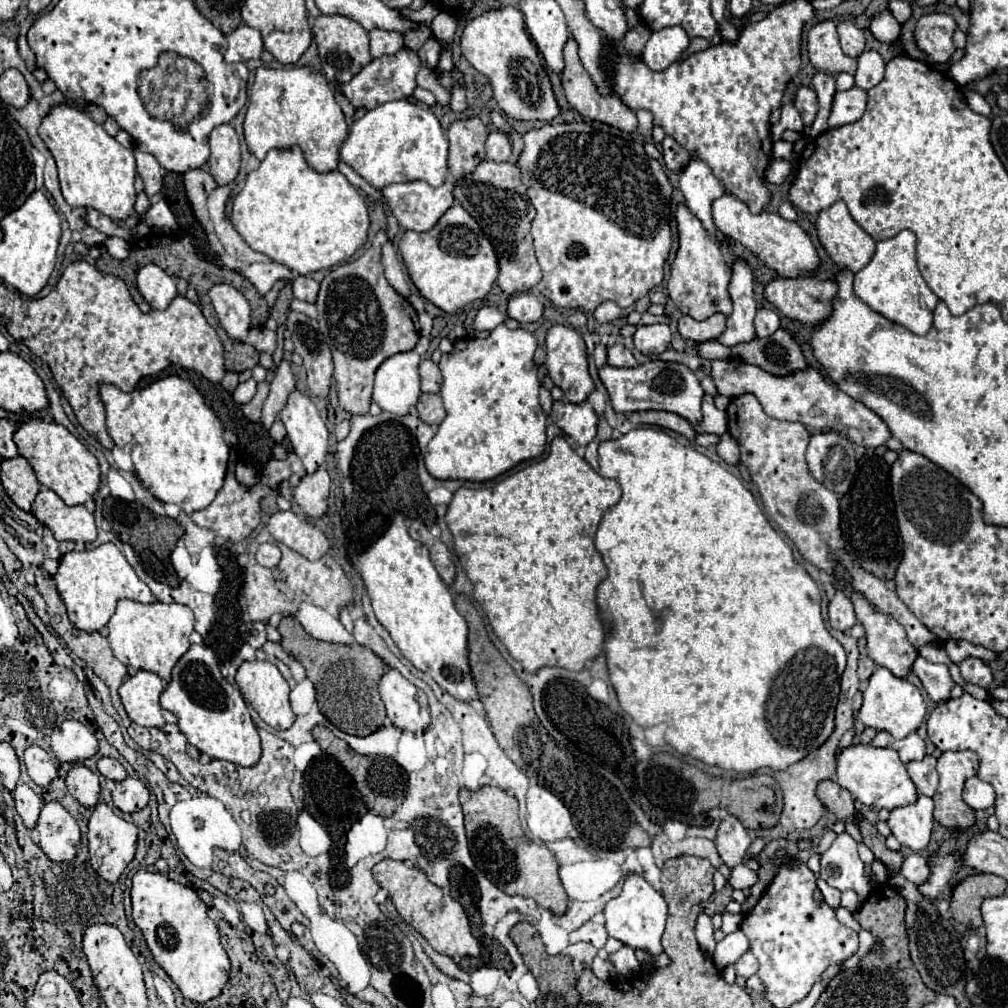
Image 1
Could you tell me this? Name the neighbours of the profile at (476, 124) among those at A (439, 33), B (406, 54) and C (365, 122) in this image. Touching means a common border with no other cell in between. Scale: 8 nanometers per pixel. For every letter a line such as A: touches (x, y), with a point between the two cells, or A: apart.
A: apart
B: apart
C: touches (448, 153)

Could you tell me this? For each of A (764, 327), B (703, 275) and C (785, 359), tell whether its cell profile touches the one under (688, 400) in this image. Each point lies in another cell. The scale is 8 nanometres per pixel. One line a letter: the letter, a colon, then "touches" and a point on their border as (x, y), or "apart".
A: apart
B: apart
C: apart

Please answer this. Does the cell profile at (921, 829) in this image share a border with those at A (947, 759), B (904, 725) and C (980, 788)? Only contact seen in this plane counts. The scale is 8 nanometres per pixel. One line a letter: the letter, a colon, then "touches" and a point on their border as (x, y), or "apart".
A: touches (933, 808)
B: apart
C: apart

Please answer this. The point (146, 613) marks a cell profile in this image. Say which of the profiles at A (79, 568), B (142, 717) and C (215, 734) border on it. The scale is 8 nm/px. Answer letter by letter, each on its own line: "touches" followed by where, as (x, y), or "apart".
A: touches (131, 599)
B: touches (154, 672)
C: touches (175, 664)

